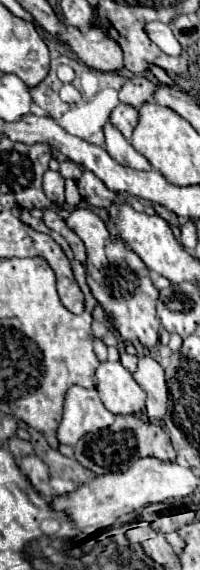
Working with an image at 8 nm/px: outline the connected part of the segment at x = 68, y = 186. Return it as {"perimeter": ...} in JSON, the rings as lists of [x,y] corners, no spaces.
{"perimeter":[[[67,179],[65,181],[65,202],[70,207],[76,207],[82,200],[76,183]]]}

